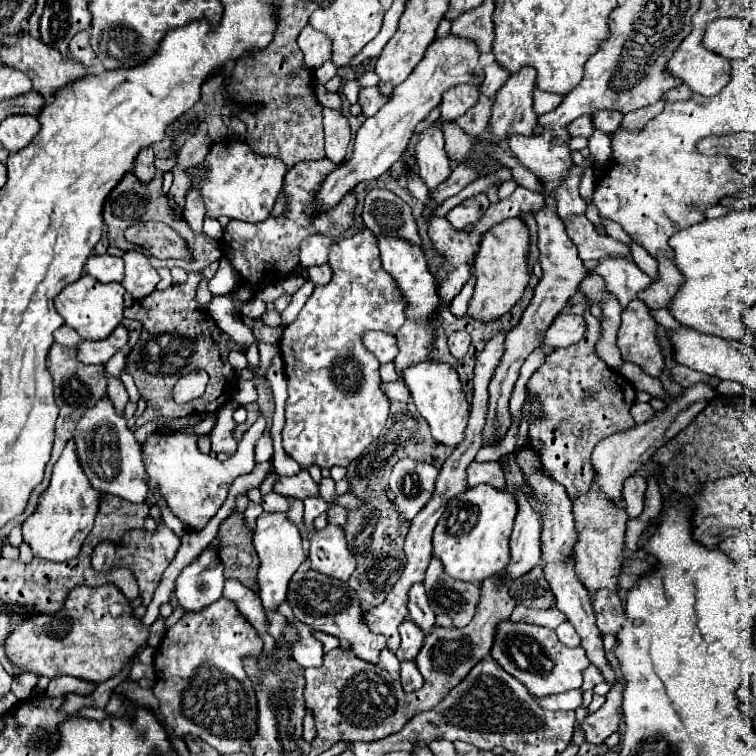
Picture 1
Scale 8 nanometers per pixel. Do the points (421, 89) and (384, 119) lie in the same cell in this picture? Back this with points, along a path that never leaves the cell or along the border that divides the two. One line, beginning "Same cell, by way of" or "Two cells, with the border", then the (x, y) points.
Same cell, by way of (407, 107)

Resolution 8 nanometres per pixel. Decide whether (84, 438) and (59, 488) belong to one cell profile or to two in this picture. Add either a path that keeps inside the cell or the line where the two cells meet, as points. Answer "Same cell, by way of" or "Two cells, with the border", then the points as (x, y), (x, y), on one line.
Two cells, with the border (72, 440), (75, 443), (78, 463), (80, 463), (85, 476), (90, 480), (92, 487), (99, 494)

